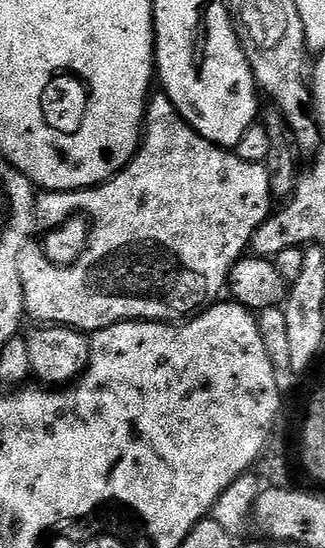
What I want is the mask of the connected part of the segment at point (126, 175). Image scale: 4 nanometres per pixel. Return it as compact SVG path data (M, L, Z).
M158 90L146 103L146 123L142 133L142 143L138 145L138 153L110 180L99 184L96 188L84 188L80 192L46 192L39 195L34 202L34 226L38 230L57 228L68 218L85 216L90 221L90 237L80 258L73 264L54 264L42 253L41 243L29 245L28 256L34 259L34 265L27 267L22 273L22 289L26 303L25 315L34 322L43 325L63 324L69 328L76 328L80 332L93 334L101 328L119 324L125 320L160 320L163 322L182 322L187 318L207 309L219 299L218 296L227 291L230 271L234 263L242 259L244 253L251 247L256 230L271 215L272 197L270 195L270 171L265 164L244 162L237 151L220 148L211 140L205 140L186 119L178 113L176 106L166 97L165 92Z

